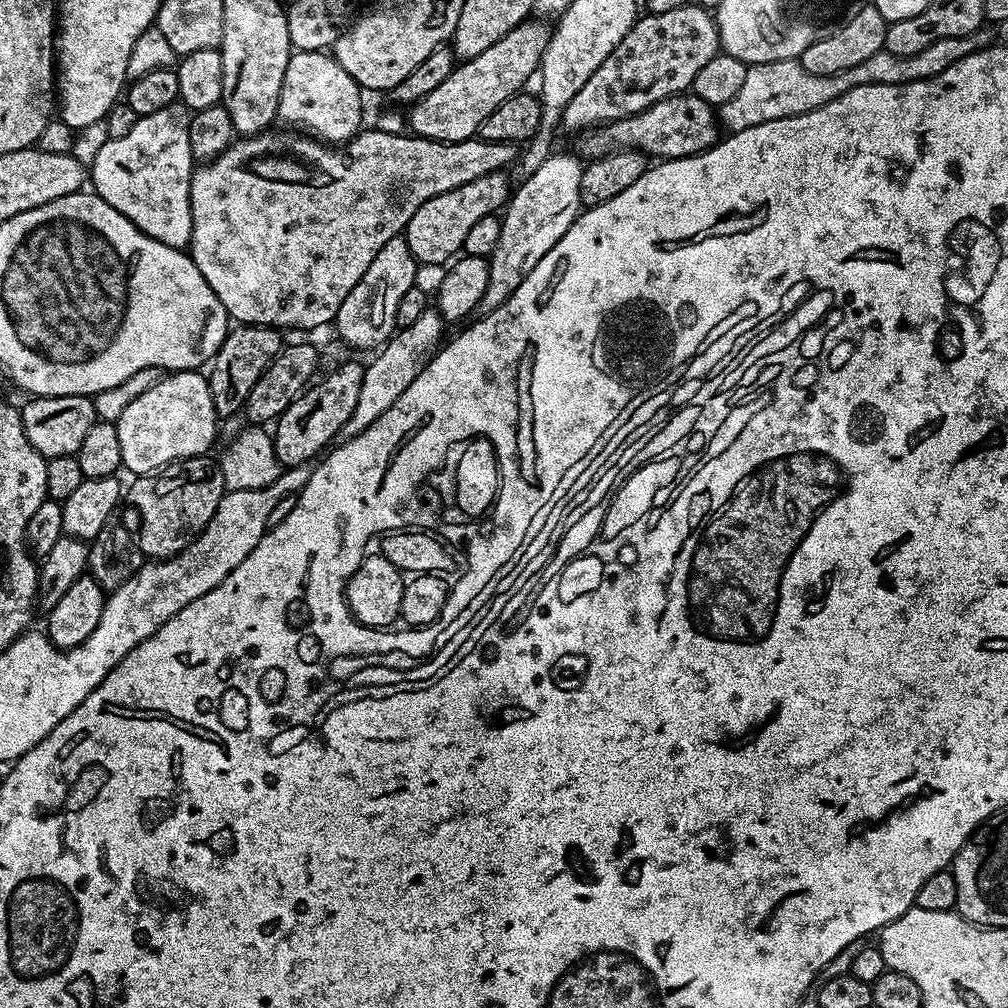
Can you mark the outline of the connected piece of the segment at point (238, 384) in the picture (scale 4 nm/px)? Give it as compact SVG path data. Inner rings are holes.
M242 324L229 331L228 337L224 339L220 349L212 357L206 372L210 398L214 398L214 410L217 417L234 416L243 409L250 390L254 390L254 382L262 378L262 374L268 369L273 358L278 355L281 347L281 333L275 328L262 324Z

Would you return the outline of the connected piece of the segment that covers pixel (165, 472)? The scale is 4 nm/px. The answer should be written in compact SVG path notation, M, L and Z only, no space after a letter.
M208 454L178 460L131 482L126 488L126 500L140 515L138 543L145 557L152 560L169 560L191 544L214 518L226 491L219 463Z

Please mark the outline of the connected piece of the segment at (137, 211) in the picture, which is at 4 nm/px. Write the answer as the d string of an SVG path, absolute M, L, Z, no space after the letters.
M177 102L154 114L146 114L134 122L130 134L122 138L110 138L98 158L90 165L90 184L96 195L102 197L118 214L130 218L138 230L150 238L171 248L187 249L192 243L192 211L190 210L190 182L194 171L194 161L190 154L190 113L183 104Z

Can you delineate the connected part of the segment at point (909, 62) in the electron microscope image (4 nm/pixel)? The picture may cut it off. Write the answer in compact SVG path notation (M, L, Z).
M977 30L971 36L955 36L942 38L934 42L925 52L913 56L899 56L889 52L879 52L866 58L859 66L845 72L819 76L810 74L800 64L799 59L779 60L765 64L753 64L746 74L746 83L730 98L730 102L719 105L718 120L729 133L741 132L750 126L758 126L762 122L781 120L787 116L806 114L810 110L818 110L818 106L826 106L834 98L846 94L854 86L863 84L905 84L911 80L922 80L931 76L941 68L954 66L954 62L962 62L970 54L987 48L993 43L992 36L985 30Z

